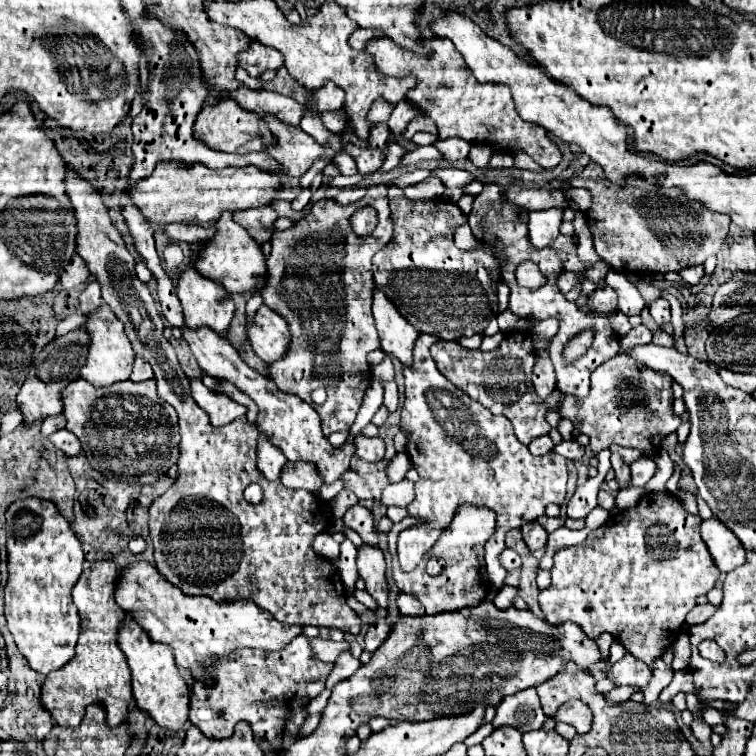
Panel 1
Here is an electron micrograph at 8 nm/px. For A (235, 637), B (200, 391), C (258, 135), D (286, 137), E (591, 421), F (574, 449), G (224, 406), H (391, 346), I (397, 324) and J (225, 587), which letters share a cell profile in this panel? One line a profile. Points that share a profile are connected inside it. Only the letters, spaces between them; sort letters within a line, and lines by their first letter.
A
B G
C
D
E
F
H I
J

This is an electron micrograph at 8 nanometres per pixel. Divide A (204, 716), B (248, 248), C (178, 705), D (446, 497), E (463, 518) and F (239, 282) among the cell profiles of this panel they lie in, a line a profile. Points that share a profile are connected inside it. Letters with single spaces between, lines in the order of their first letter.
A
B F
C
D
E

